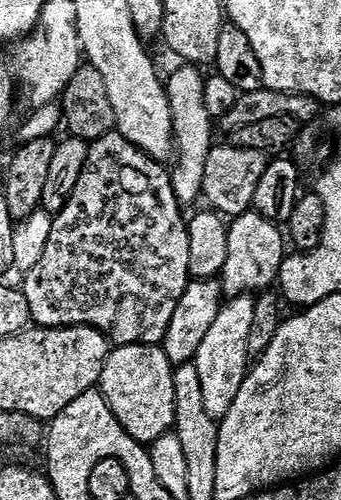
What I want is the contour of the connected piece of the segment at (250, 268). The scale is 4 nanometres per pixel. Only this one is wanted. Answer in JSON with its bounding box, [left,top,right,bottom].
[220,209,288,300]

